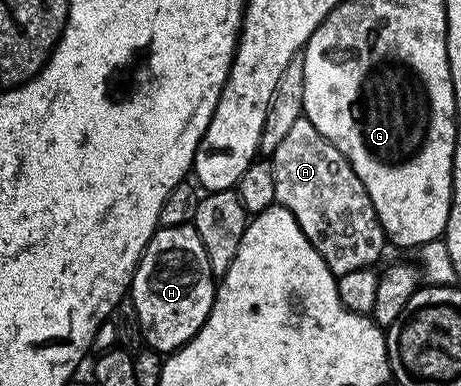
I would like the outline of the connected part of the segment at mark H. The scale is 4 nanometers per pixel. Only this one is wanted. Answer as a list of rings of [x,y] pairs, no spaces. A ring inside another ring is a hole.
[[[191,224],[160,226],[146,244],[144,255],[132,273],[130,287],[130,297],[138,312],[144,342],[151,349],[161,352],[185,346],[210,316],[217,285],[206,248],[196,229]]]

